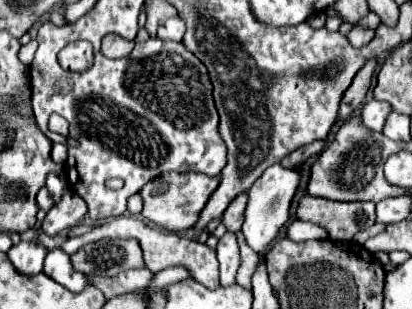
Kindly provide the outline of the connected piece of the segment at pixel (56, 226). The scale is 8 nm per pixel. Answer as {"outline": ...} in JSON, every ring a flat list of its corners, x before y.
{"outline":[[68,189,64,193,64,197,60,199,60,203,54,205,48,211,48,215,46,215,44,223,42,223,42,229,48,235,56,235,56,233,60,233,60,231,64,231,68,227,74,227,74,225,82,223,86,213,88,213,86,201,82,197,78,197,74,191]]}

